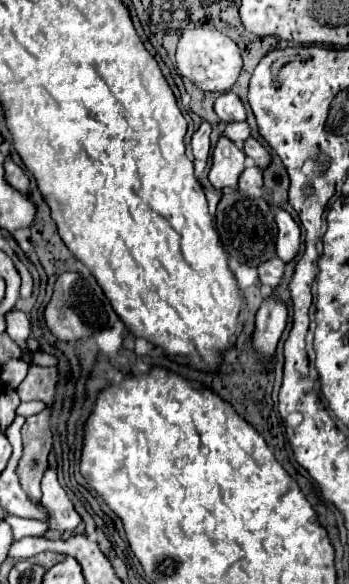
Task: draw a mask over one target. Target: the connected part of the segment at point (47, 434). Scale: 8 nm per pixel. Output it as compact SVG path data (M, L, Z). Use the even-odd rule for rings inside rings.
M43 410L37 416L25 420L21 428L23 436L23 456L17 466L17 476L21 488L27 492L33 504L41 500L41 478L47 470L47 454L51 452L51 428L49 428L49 410Z

